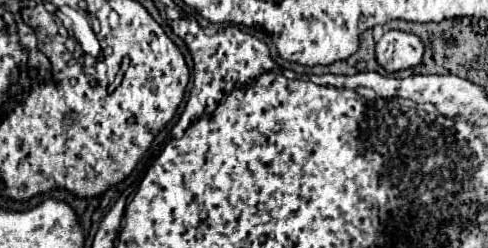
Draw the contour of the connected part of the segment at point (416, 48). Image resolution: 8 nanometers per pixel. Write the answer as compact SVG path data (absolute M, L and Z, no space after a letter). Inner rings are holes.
M387 31L375 45L377 63L383 65L389 73L415 67L421 63L423 51L423 41L413 33L403 31Z

